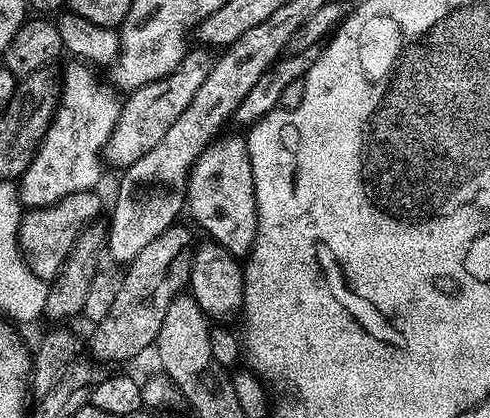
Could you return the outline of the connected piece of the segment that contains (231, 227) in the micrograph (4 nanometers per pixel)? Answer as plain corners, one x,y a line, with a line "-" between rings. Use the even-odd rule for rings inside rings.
218,135
206,145
189,171
185,183
187,212
206,233
238,258
248,257
257,233
255,182
249,161
249,146
244,135

